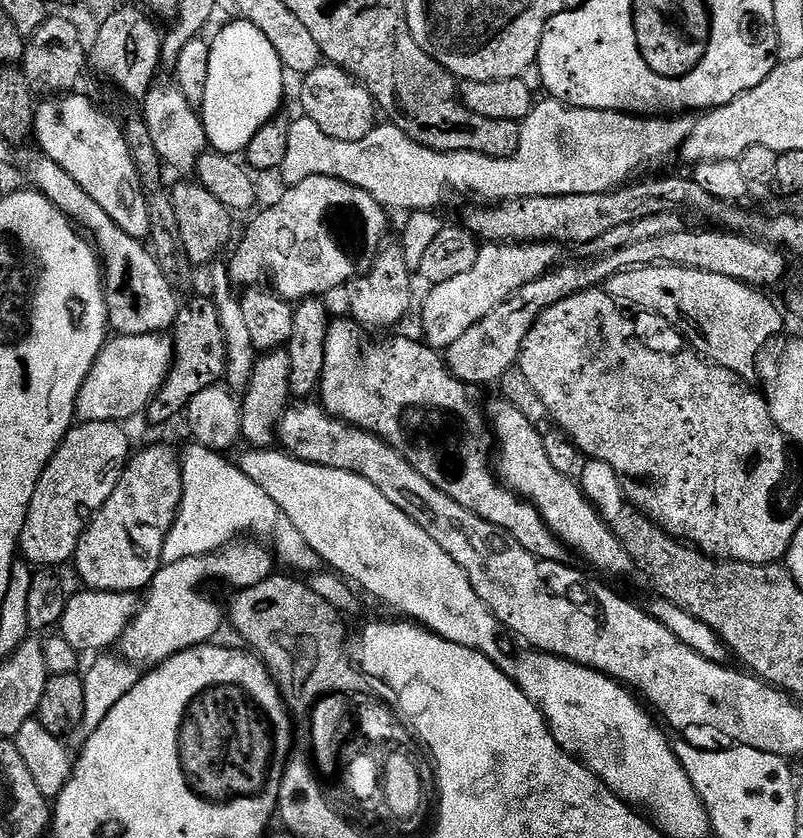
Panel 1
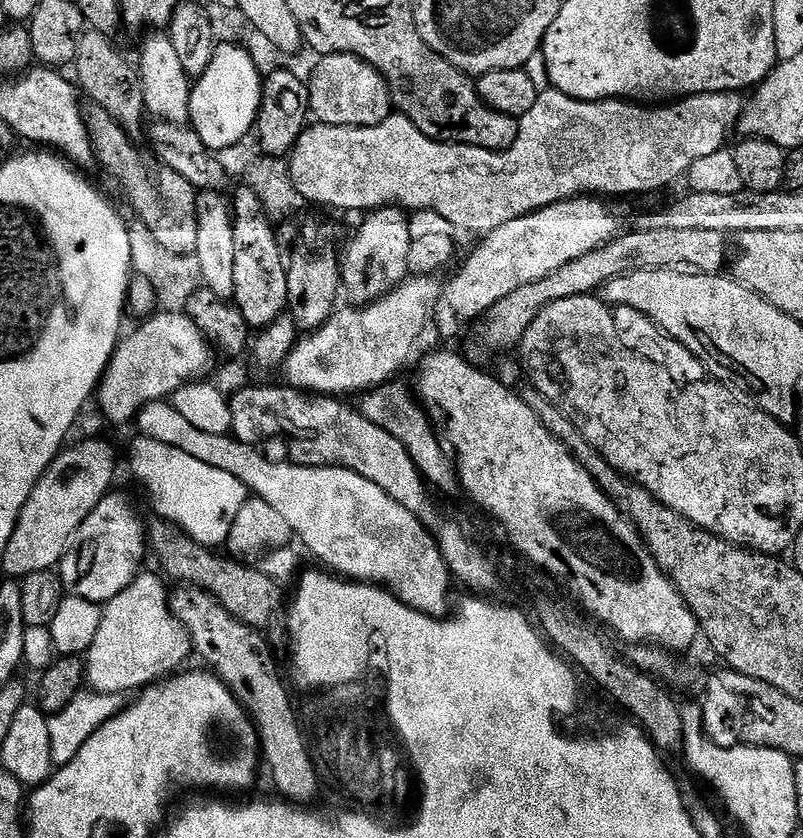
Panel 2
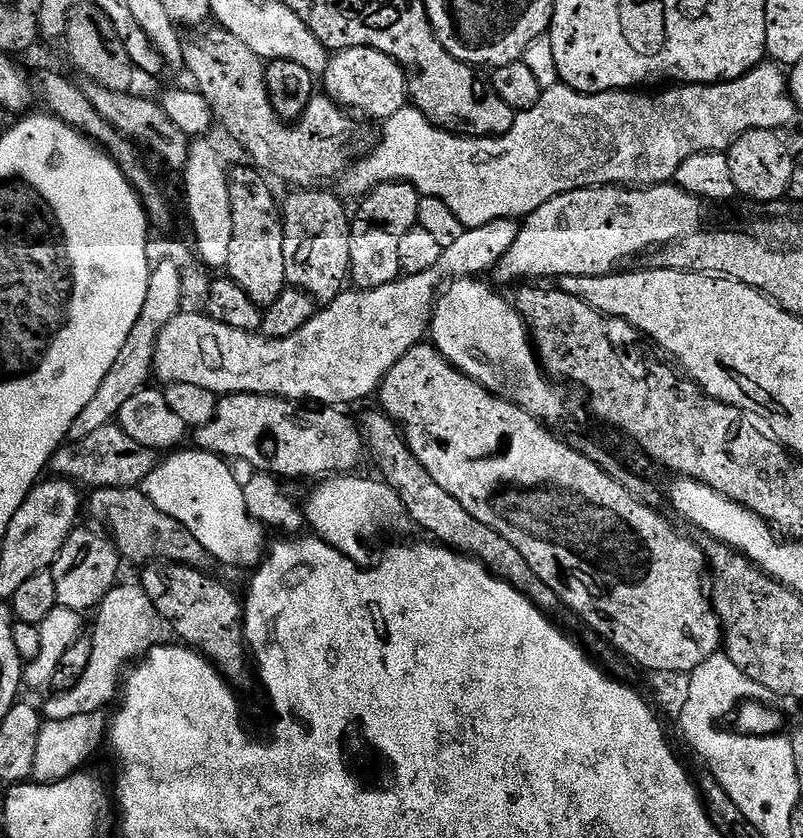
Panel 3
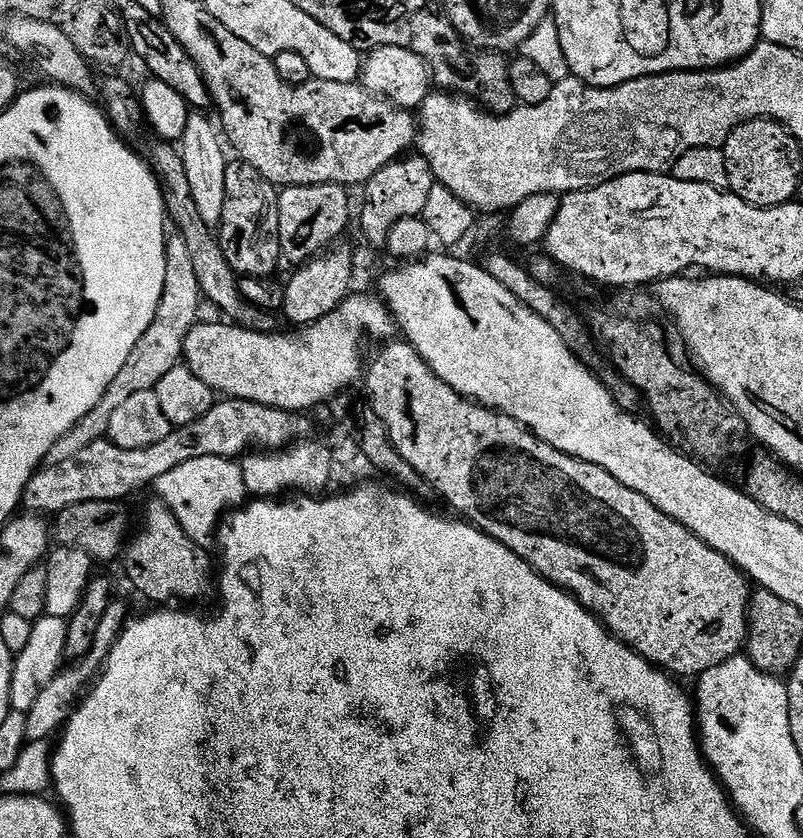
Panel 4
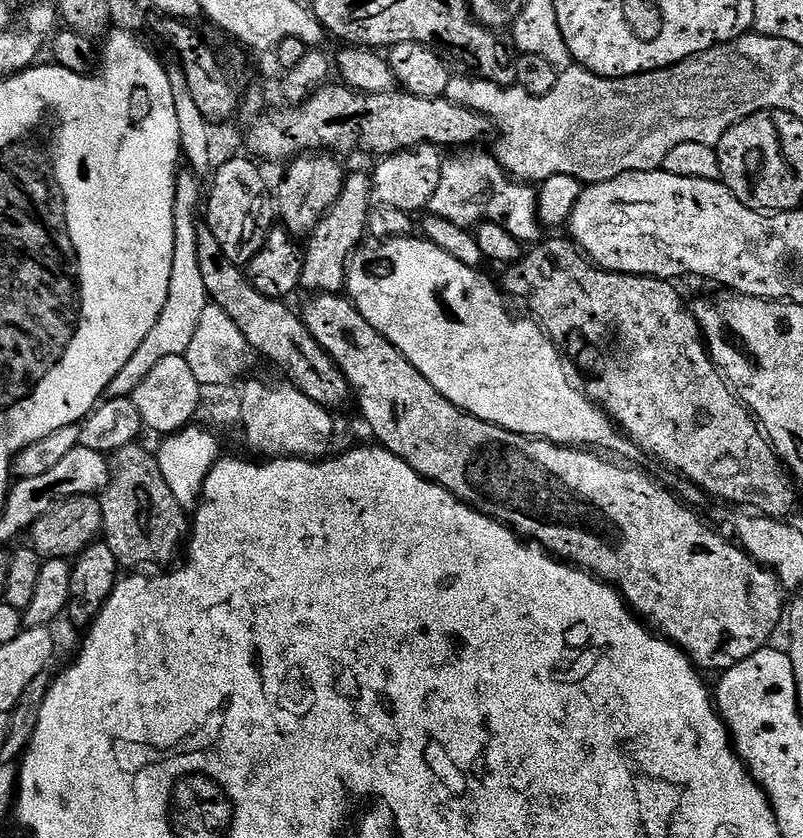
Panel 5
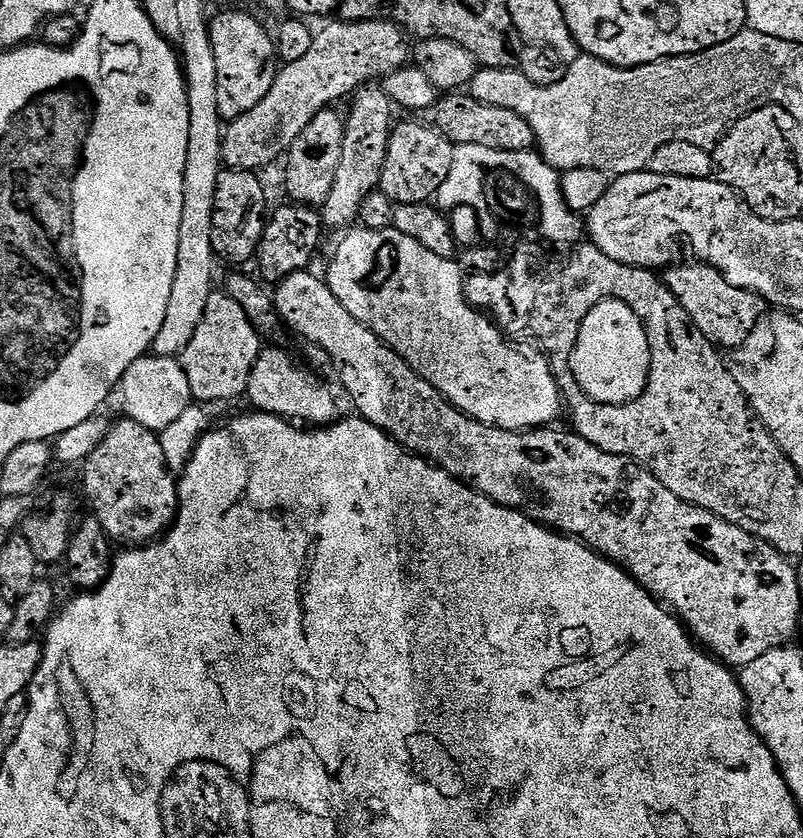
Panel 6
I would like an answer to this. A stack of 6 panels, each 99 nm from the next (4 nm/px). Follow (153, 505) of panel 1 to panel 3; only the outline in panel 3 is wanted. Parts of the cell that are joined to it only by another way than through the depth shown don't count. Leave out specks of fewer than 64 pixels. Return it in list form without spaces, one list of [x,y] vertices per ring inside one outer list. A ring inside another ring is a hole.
[[[83,526],[77,527],[68,535],[58,558],[52,563],[50,571],[54,578],[54,587],[58,589],[59,607],[81,614],[87,613],[87,608],[95,609],[100,605],[110,589],[115,588],[121,579],[120,552],[111,539],[103,531],[100,532],[91,532]]]

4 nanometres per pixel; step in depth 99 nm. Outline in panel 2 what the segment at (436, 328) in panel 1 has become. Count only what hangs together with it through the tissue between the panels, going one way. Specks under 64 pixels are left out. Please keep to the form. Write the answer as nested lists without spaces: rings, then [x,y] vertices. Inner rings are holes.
[[[585,194],[571,200],[559,200],[557,204],[551,204],[540,208],[537,212],[526,214],[522,218],[514,218],[514,222],[506,222],[506,226],[498,226],[498,230],[487,233],[484,240],[477,246],[472,257],[465,262],[449,284],[445,283],[440,289],[438,306],[434,317],[434,328],[437,328],[444,336],[456,336],[471,320],[479,321],[489,312],[506,294],[514,294],[514,290],[522,290],[530,282],[538,282],[554,270],[566,266],[568,262],[575,262],[584,254],[590,254],[592,250],[598,250],[602,245],[608,244],[621,235],[620,220],[616,212],[611,208],[611,203],[597,198],[592,194]]]

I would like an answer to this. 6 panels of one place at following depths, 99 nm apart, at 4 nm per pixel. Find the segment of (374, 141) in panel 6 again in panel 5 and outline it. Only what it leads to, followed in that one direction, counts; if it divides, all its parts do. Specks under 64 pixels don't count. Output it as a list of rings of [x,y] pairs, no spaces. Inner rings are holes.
[[[367,171],[345,175],[342,194],[338,202],[318,222],[306,240],[304,265],[301,270],[301,289],[309,288],[312,294],[340,294],[348,282],[348,261],[352,253],[365,243],[368,236],[368,215],[374,207],[372,198],[372,178]]]

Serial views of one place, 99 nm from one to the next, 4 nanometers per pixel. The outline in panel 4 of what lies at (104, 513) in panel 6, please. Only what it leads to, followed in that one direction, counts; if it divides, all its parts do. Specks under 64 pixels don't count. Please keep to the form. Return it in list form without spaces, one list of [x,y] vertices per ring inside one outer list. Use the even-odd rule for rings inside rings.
[[[152,498],[152,501],[144,508],[144,517],[140,520],[140,529],[135,529],[134,535],[125,543],[122,553],[124,560],[124,572],[128,580],[148,600],[153,600],[153,605],[168,606],[172,600],[200,600],[208,591],[214,588],[214,560],[208,557],[209,549],[205,545],[194,542],[182,530],[178,518],[170,511],[164,501],[159,498]]]

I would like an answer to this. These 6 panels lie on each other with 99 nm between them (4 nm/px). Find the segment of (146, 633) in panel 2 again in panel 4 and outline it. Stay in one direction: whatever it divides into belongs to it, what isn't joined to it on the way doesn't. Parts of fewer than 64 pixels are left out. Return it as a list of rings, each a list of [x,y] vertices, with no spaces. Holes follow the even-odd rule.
[[[113,602],[106,610],[102,623],[98,626],[98,634],[94,634],[94,646],[90,646],[90,654],[83,656],[75,666],[61,667],[60,673],[44,687],[42,694],[38,694],[34,706],[30,706],[30,710],[26,714],[28,717],[26,738],[29,742],[48,740],[61,731],[62,725],[71,716],[72,709],[76,707],[82,693],[97,679],[104,661],[108,659],[110,650],[114,646],[116,637],[124,631],[129,616],[130,613],[120,605],[120,602]]]

